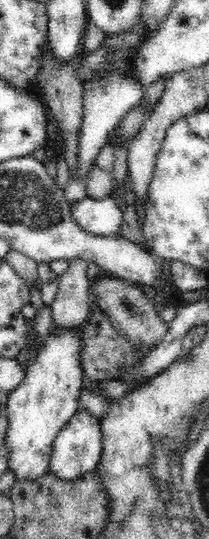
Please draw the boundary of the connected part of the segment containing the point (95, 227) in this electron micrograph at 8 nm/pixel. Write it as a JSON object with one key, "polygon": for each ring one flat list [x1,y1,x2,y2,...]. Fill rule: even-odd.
{"polygon":[[115,196,102,200,86,197,80,202,70,204,70,213,78,227,96,236,118,237,120,226,124,222,122,210,118,207]]}

